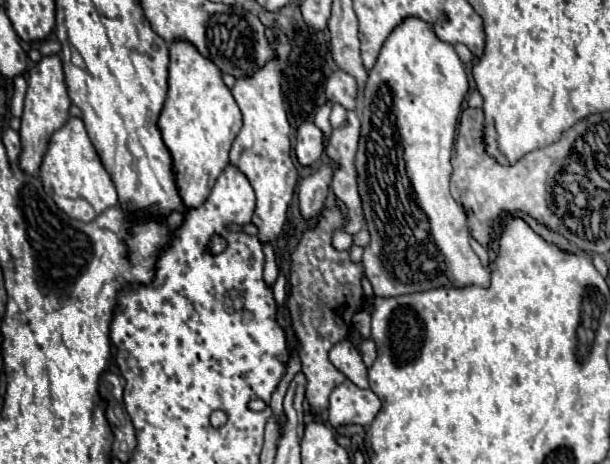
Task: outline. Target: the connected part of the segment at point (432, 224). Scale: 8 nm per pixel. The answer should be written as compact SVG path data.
M408 16L404 18L394 30L392 34L386 38L376 64L372 66L372 70L368 72L368 80L366 80L366 88L364 88L364 100L362 100L362 130L360 130L360 144L358 144L358 152L356 152L356 170L358 170L358 190L362 196L362 204L364 204L364 218L366 218L366 226L370 230L370 244L364 248L364 258L362 258L362 266L364 266L364 274L368 276L368 280L372 282L374 294L376 296L400 296L400 294L414 294L414 292L426 292L432 288L464 288L464 286L490 286L490 270L482 266L480 258L474 254L474 250L470 248L470 238L468 238L468 226L466 226L466 214L462 210L462 206L458 206L458 202L454 202L454 198L450 196L450 174L452 174L452 166L450 166L450 154L452 154L452 146L454 146L454 134L456 134L456 124L460 118L460 106L462 100L468 92L468 78L464 72L464 64L458 58L458 54L454 52L454 46L448 42L438 40L438 36L434 34L434 26L430 22L424 22L418 16Z

